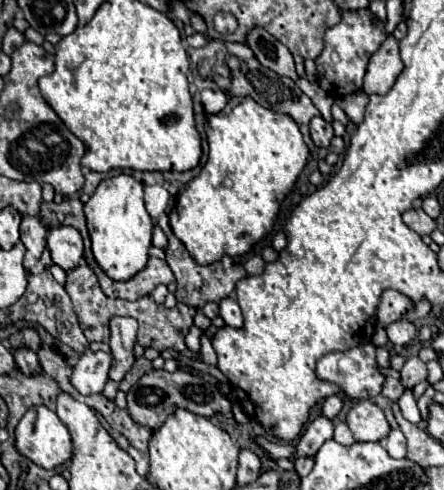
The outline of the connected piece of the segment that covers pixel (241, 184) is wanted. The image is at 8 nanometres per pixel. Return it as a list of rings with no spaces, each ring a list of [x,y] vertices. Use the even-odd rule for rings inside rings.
[[[233,97],[223,112],[209,116],[207,126],[209,158],[169,214],[173,234],[203,266],[223,256],[243,256],[271,232],[282,201],[309,158],[293,118],[267,110],[253,98]]]

